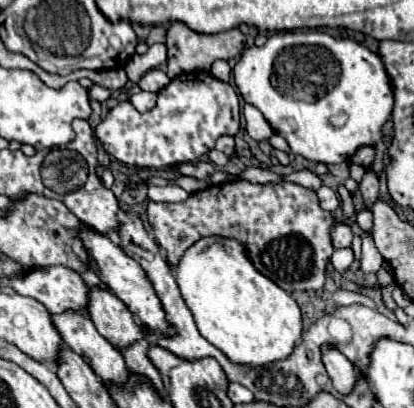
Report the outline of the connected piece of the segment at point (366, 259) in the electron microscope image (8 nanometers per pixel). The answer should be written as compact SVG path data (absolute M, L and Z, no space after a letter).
M364 233L362 235L362 271L378 275L378 271L382 269L382 265L384 265L384 257L374 247L372 237L368 233Z

